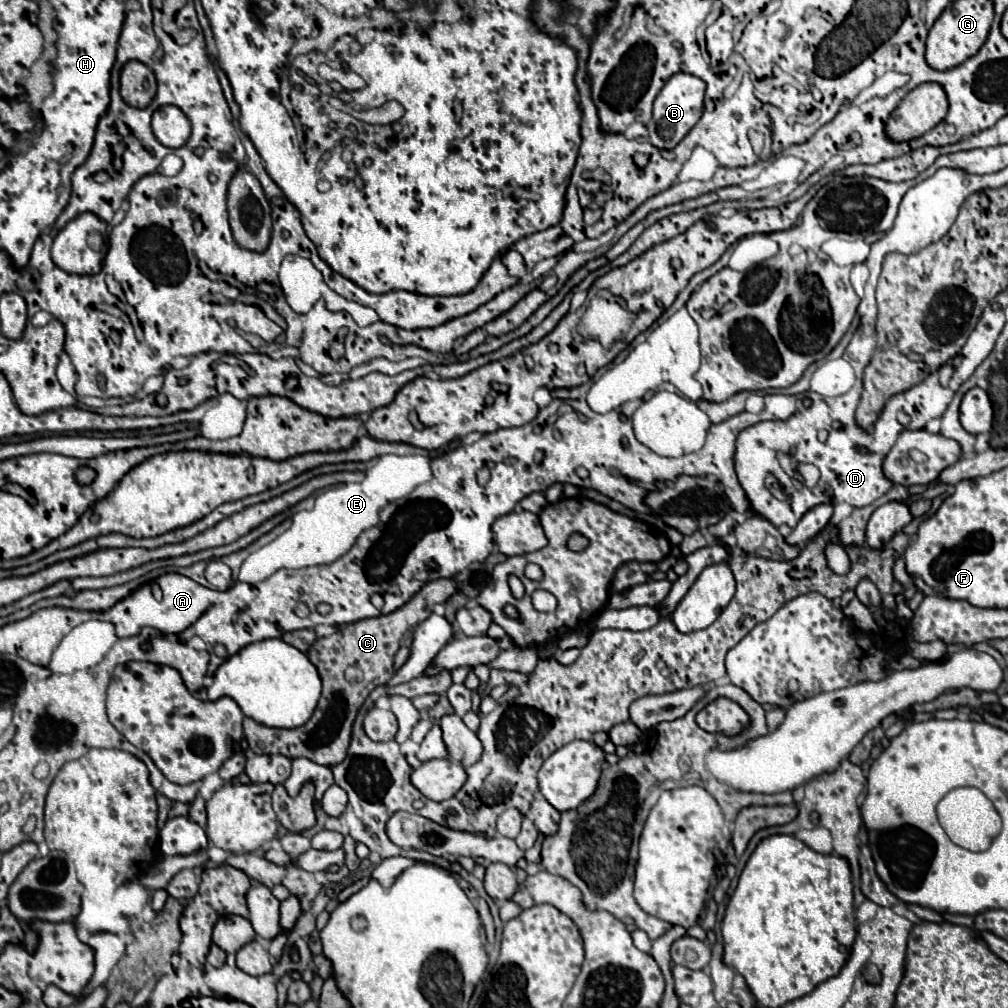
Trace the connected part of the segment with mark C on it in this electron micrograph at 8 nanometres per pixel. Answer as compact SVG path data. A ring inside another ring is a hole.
M452 579L428 581L400 609L388 615L344 625L330 637L316 639L308 651L308 659L314 663L322 679L322 697L318 701L316 711L302 727L296 727L296 729L272 729L246 717L244 737L250 749L254 753L278 753L288 759L306 757L326 767L332 767L344 761L350 745L350 737L352 737L352 725L360 705L366 701L372 689L376 689L378 685L386 685L394 675L394 655L400 649L400 639L410 629L414 629L420 621L424 621L432 613L432 607L436 603L444 603L452 593L456 593L456 583ZM350 667L358 669L358 677L346 675Z

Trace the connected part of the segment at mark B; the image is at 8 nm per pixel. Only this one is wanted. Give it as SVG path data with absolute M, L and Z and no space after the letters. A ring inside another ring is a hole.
M676 73L674 77L670 77L664 85L664 89L660 91L660 95L654 101L654 115L650 119L650 123L646 125L650 131L650 143L658 149L674 149L686 135L688 131L698 123L700 115L702 115L702 101L704 101L704 81L688 75L688 73Z

